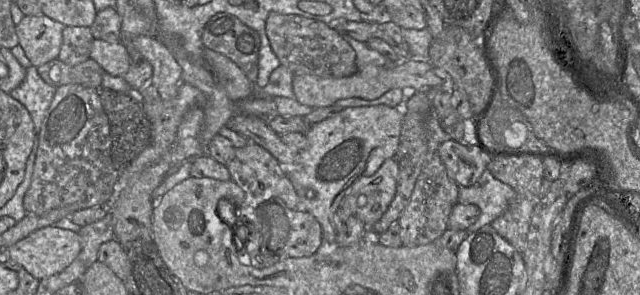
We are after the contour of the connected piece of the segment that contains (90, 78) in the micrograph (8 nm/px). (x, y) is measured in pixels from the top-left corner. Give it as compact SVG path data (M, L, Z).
M57 58L38 66L37 71L47 84L56 88L67 84L79 84L100 89L103 74L106 73L91 58L77 65L68 65Z

